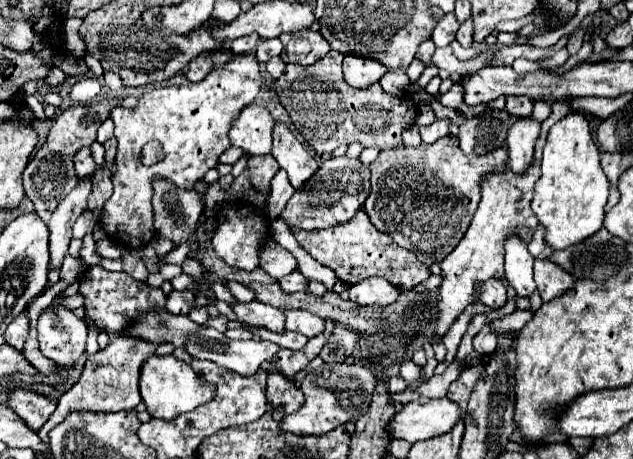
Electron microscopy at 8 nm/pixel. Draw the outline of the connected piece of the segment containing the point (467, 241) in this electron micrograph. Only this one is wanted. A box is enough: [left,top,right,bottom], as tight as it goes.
[436,101,572,337]

